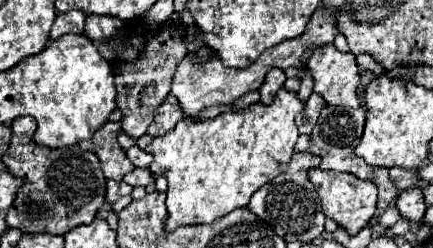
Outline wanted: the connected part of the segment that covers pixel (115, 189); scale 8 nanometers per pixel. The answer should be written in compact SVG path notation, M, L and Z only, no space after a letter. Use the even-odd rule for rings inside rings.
M110 179L110 181L108 181L106 201L108 201L108 203L116 203L118 197L122 197L122 195L130 195L130 193L132 193L132 187L130 187L130 185L126 185L126 183L122 183L122 181L114 181L114 179Z

